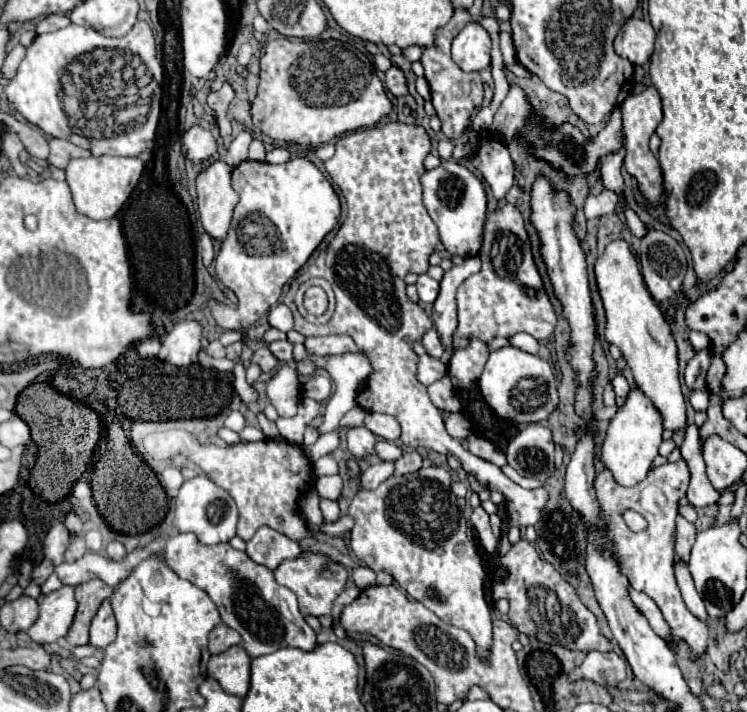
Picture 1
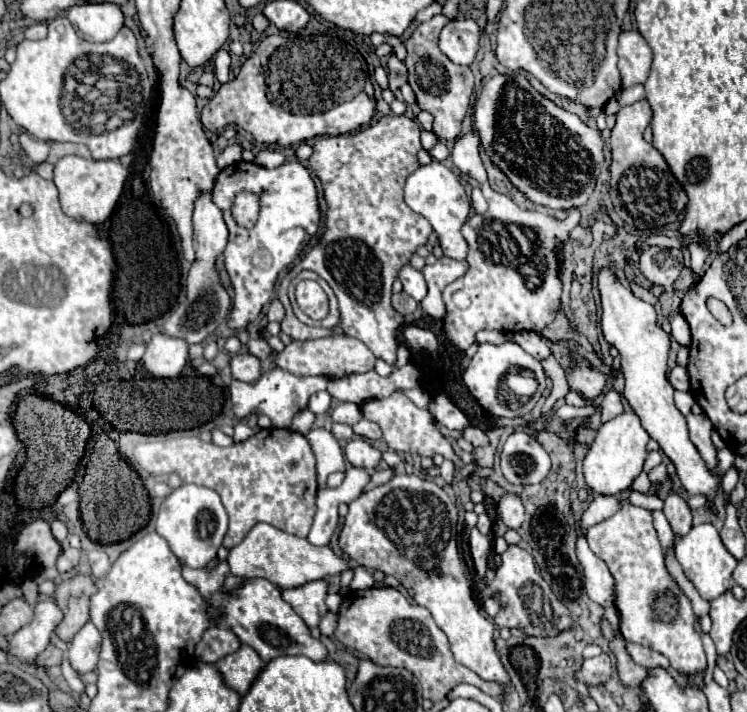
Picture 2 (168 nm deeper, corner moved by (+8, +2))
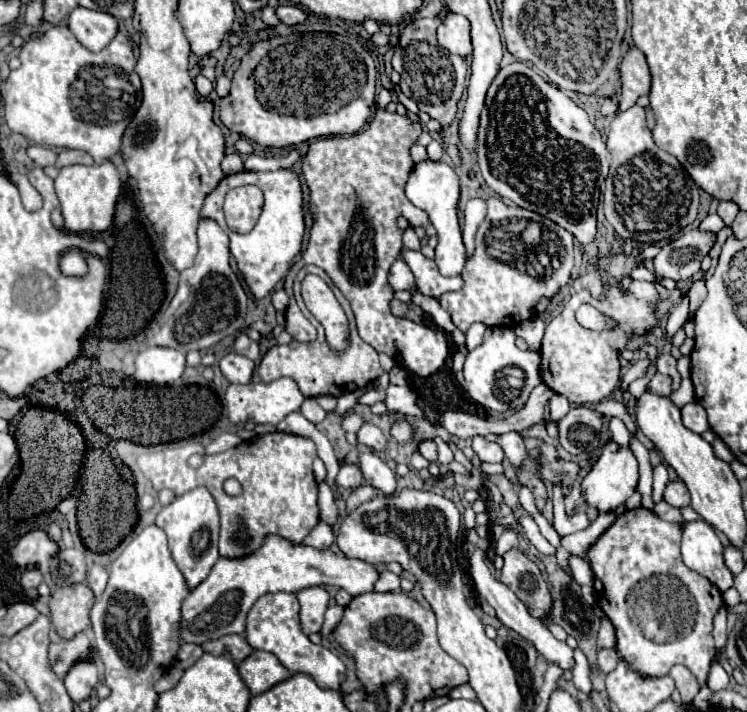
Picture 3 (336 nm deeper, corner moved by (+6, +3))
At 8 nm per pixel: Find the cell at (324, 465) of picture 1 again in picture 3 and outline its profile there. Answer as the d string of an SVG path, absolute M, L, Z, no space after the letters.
M318 523L302 541L302 545L308 545L308 547L314 547L314 549L328 549L330 545L334 543L334 533L332 533L332 527L328 527L326 523Z

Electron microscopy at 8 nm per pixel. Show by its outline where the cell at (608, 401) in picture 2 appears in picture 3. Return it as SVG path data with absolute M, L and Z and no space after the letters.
M612 417L610 419L610 431L612 431L612 441L618 445L618 447L628 447L628 439L630 439L630 431L626 429L626 425Z

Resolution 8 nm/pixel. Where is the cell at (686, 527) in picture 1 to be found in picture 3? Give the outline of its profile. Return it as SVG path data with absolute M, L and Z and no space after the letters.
M680 479L670 481L666 485L666 491L664 491L664 501L674 505L674 507L678 507L678 509L690 505L690 493L688 493L684 481L680 481Z

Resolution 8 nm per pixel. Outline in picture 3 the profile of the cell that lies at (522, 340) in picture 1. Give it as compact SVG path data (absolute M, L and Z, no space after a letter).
M482 323L470 325L470 329L466 331L466 349L468 349L468 351L476 349L476 347L482 343L484 331L486 331L486 325L482 325Z

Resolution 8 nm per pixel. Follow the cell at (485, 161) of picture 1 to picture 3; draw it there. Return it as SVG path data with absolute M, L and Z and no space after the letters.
M472 199L466 203L466 209L464 209L464 247L466 247L466 255L472 257L474 253L474 235L480 227L480 223L484 221L486 217L486 201L482 199Z

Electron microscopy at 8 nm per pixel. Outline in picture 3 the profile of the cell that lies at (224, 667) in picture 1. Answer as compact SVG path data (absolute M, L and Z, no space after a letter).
M254 651L248 659L244 659L244 663L240 663L238 669L252 695L260 695L292 677L292 673L276 659L276 655L266 651Z

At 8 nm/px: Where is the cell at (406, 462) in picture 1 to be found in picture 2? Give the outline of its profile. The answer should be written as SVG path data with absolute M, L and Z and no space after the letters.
M376 468L376 470L372 472L372 478L370 478L370 484L366 486L366 490L374 488L374 486L378 486L378 484L388 482L392 476L394 476L394 468Z

